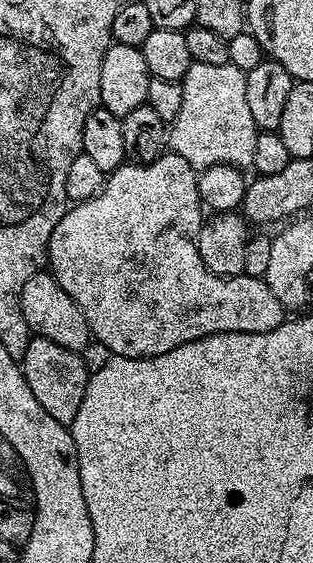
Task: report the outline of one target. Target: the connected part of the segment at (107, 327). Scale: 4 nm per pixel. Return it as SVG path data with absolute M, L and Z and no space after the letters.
M166 153L160 155L154 163L126 162L117 168L106 178L105 187L95 197L87 201L70 206L65 216L55 225L55 233L51 233L49 242L48 270L51 272L57 284L79 305L79 309L85 314L85 320L89 326L89 334L96 342L107 345L110 356L122 359L146 359L167 353L184 343L193 343L196 339L202 339L208 335L218 335L228 331L239 333L267 333L285 322L287 309L271 293L271 289L265 284L264 278L256 279L250 275L216 275L203 265L203 257L199 257L197 248L197 234L203 222L203 204L197 185L198 172L183 157Z

